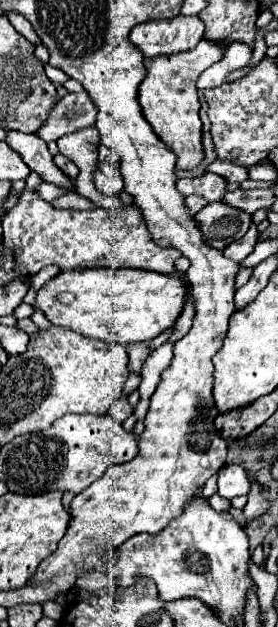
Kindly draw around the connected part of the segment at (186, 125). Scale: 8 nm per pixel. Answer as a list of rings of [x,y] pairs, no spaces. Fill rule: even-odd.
[[[198,42],[194,50],[186,50],[182,54],[170,54],[162,58],[144,60],[146,76],[138,88],[138,102],[144,118],[158,134],[158,138],[178,156],[176,166],[182,170],[192,170],[204,158],[202,152],[202,122],[198,118],[200,102],[196,94],[198,76],[222,60],[226,46],[218,46],[216,42]]]

